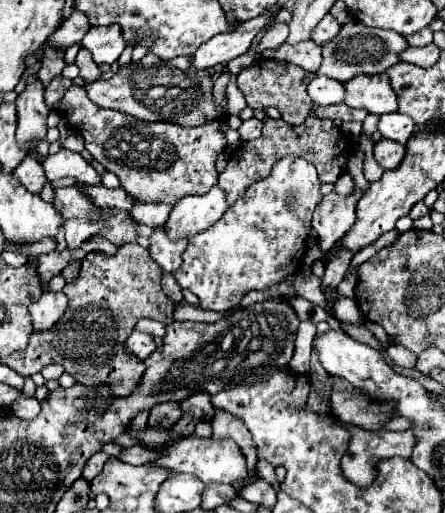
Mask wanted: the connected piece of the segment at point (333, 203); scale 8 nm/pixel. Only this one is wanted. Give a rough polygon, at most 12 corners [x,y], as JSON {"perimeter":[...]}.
{"perimeter":[[329,193],[313,213],[327,253],[355,223],[361,193]]}

